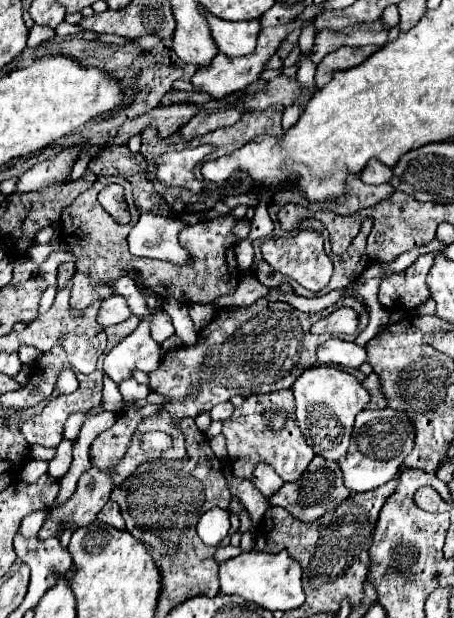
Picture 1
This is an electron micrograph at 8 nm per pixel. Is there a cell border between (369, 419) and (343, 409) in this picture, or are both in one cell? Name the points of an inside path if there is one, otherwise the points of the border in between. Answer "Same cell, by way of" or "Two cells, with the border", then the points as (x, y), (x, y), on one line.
Two cells, with the border (337, 461), (347, 454), (347, 451), (349, 450), (350, 436), (353, 434), (355, 419), (357, 418), (357, 415), (363, 409), (365, 409)

